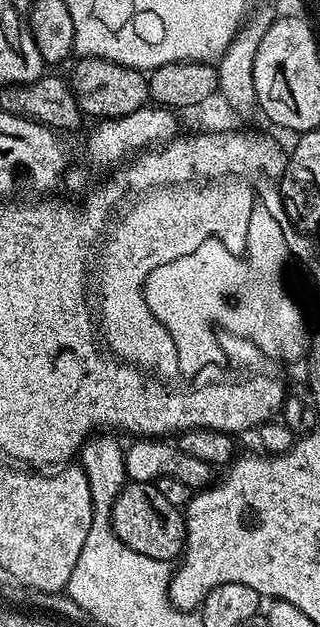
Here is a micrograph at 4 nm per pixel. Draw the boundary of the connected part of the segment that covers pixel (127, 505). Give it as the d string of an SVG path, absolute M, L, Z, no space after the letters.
M130 481L118 494L111 510L111 528L122 543L153 560L174 563L183 553L187 539L186 517L180 507L169 503L156 483Z

